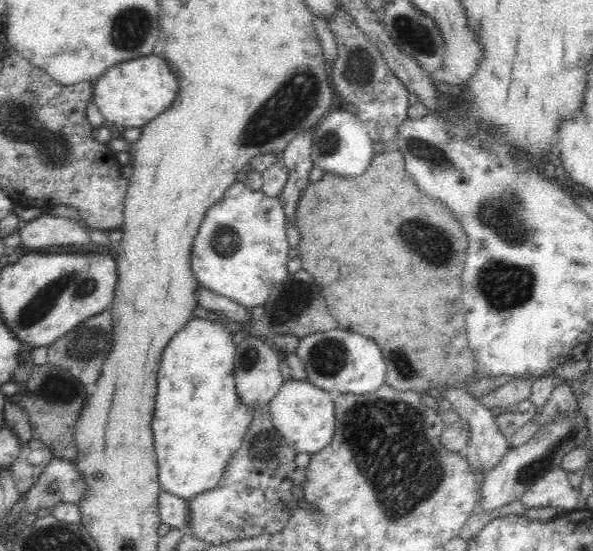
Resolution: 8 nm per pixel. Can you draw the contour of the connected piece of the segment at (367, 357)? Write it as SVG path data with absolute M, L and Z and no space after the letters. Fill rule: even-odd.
M331 329L300 338L295 353L303 363L306 379L319 389L328 391L334 401L341 394L370 394L385 384L386 361L381 351L379 345L369 337Z

